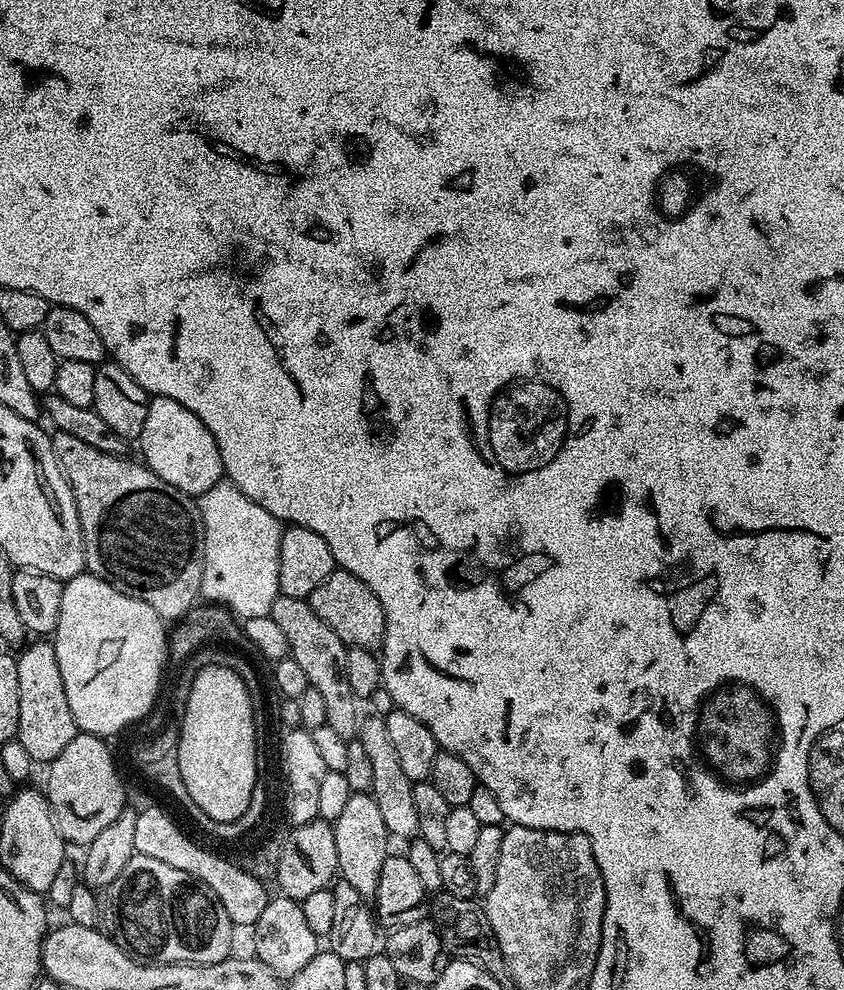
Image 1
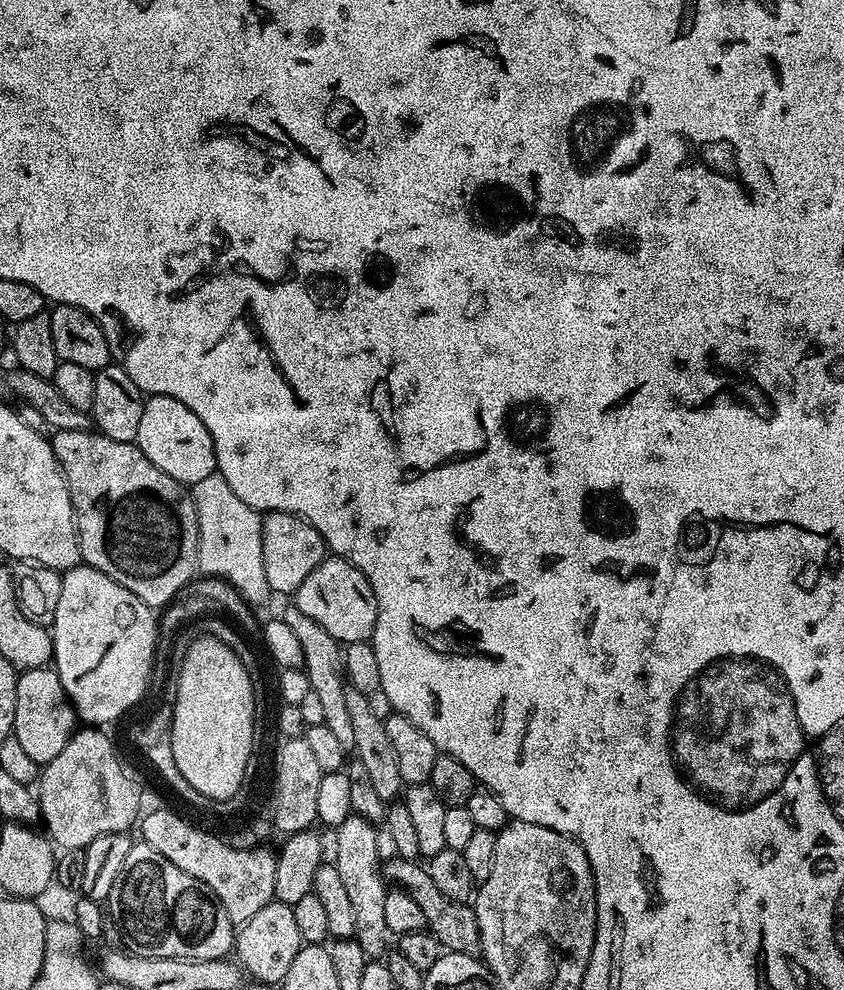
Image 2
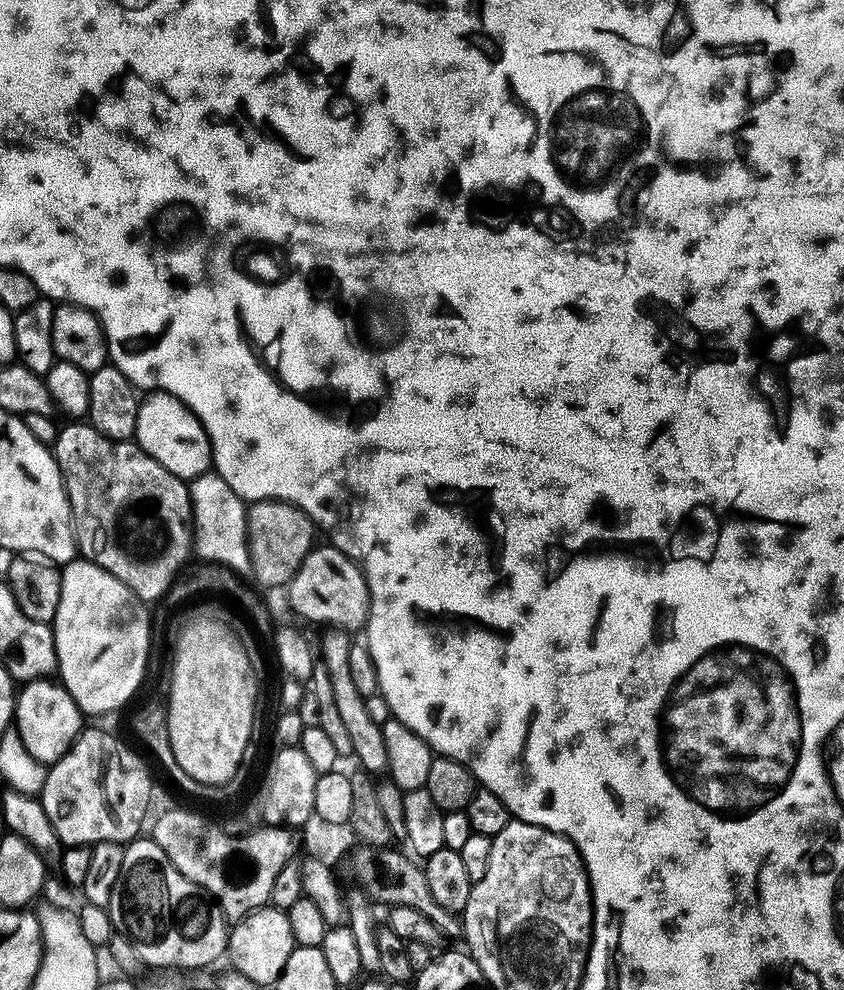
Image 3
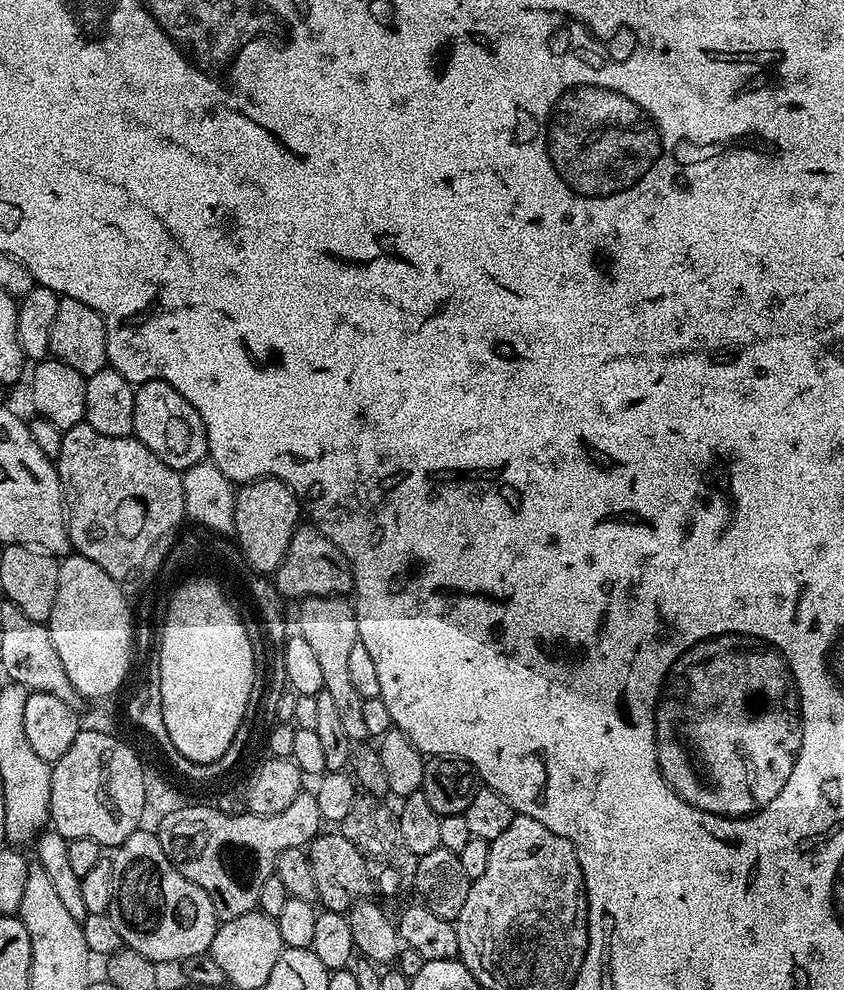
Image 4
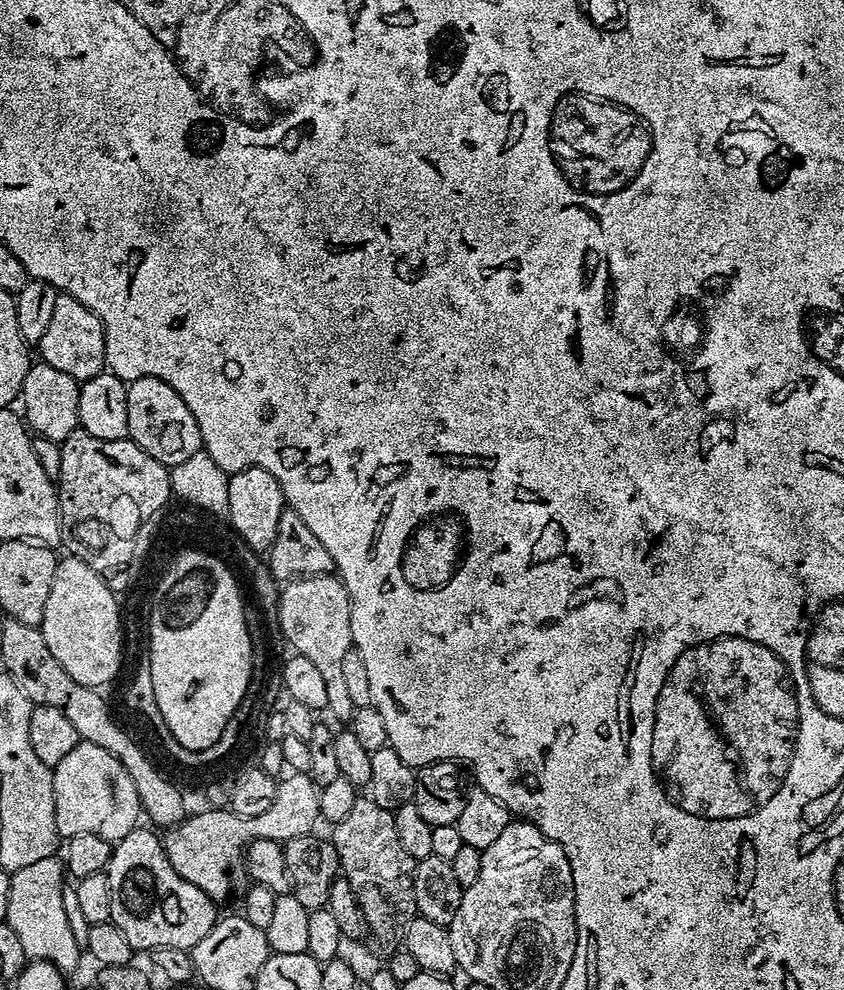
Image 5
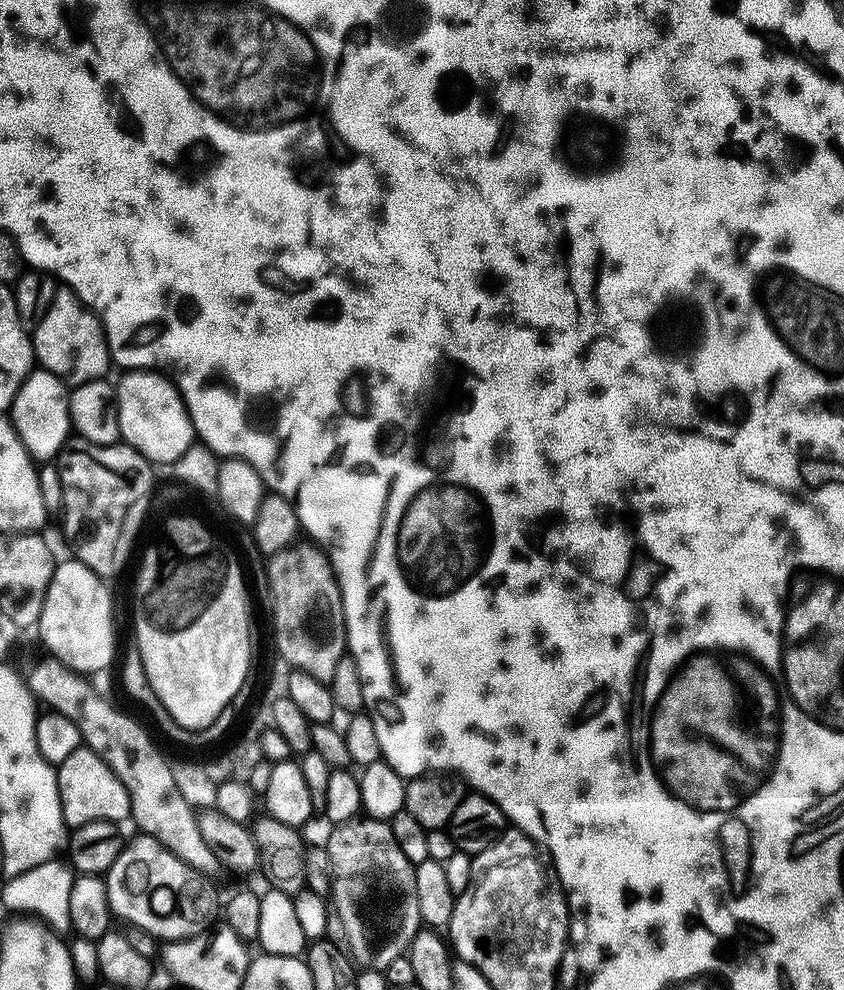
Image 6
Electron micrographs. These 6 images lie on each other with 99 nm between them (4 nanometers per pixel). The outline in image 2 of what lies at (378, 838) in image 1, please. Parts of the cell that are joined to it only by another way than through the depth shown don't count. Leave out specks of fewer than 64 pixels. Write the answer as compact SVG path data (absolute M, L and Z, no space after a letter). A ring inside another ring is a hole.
M350 815L335 829L336 857L334 863L342 883L346 885L346 894L350 894L350 903L354 906L355 940L369 958L380 958L385 955L384 936L389 935L384 913L386 881L382 875L380 844L376 841L377 829L366 818Z

